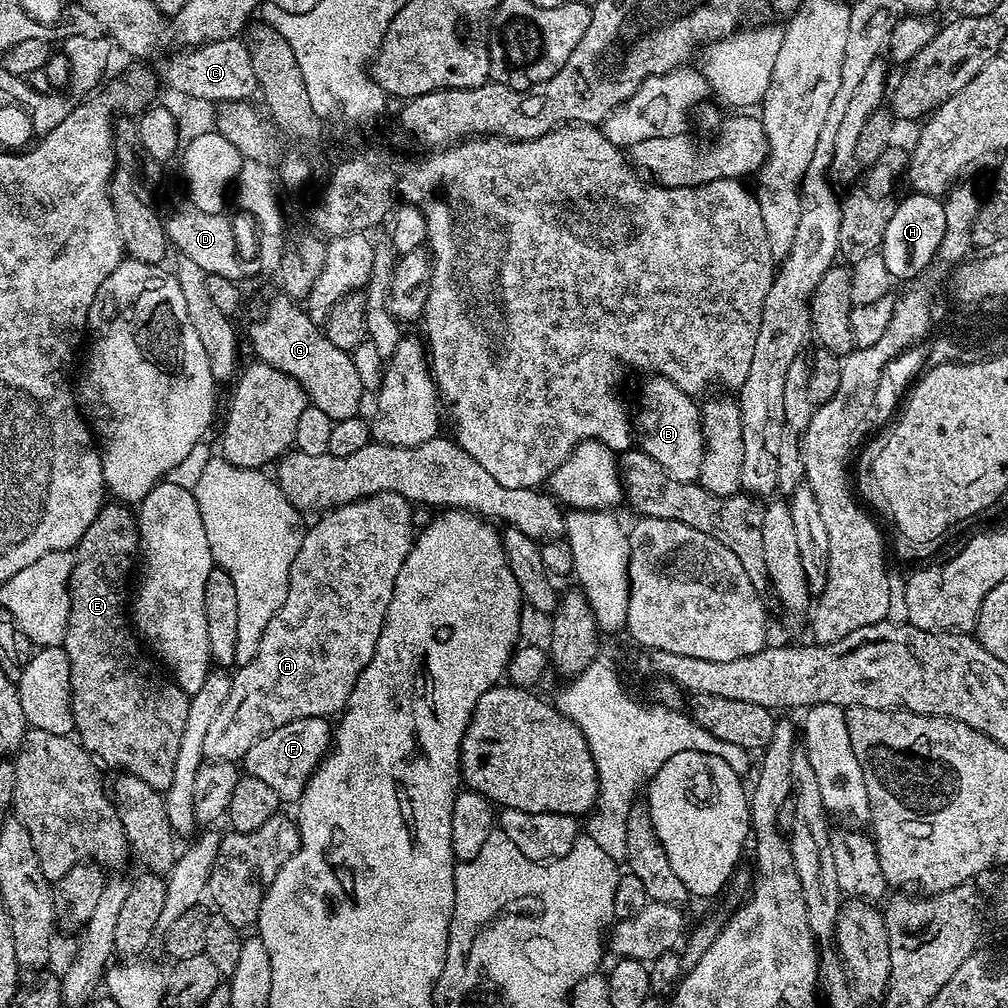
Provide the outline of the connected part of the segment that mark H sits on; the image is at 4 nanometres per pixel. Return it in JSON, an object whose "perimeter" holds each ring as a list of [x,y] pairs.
{"perimeter":[[[912,192],[908,194],[908,197],[901,199],[899,203],[896,205],[896,209],[894,210],[894,215],[890,218],[890,223],[886,226],[886,234],[882,238],[882,242],[880,243],[880,253],[882,254],[882,258],[886,258],[886,266],[890,269],[890,274],[892,275],[893,281],[900,282],[900,280],[908,280],[904,282],[912,282],[915,276],[920,276],[924,271],[927,270],[928,267],[932,264],[932,259],[935,261],[937,259],[938,253],[940,251],[940,246],[942,244],[942,234],[946,232],[946,210],[944,209],[944,202],[941,197],[938,196],[927,196],[924,192]]]}

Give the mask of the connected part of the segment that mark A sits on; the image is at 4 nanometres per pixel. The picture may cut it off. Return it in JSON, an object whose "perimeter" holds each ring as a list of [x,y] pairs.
{"perimeter":[[[379,492],[325,511],[319,517],[321,520],[305,531],[302,546],[290,566],[286,602],[282,602],[266,630],[262,630],[258,654],[235,669],[230,694],[226,694],[218,714],[214,714],[206,729],[206,739],[202,742],[205,761],[243,761],[254,742],[266,738],[278,726],[286,726],[286,722],[311,716],[332,718],[343,712],[362,670],[366,670],[374,654],[374,646],[378,646],[386,610],[390,610],[390,598],[394,598],[398,570],[402,570],[402,562],[406,562],[406,554],[412,549],[412,511],[413,505],[402,494]]]}

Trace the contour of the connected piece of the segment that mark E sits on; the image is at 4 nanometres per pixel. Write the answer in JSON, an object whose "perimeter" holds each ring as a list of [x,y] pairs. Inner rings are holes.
{"perimeter":[[[120,502],[105,503],[98,518],[90,522],[86,534],[82,534],[80,543],[74,549],[72,573],[68,579],[70,618],[62,647],[70,664],[73,729],[84,751],[95,757],[101,765],[104,763],[112,768],[120,768],[116,770],[140,778],[146,782],[146,786],[163,794],[167,792],[170,782],[174,782],[174,758],[178,758],[182,730],[186,730],[190,696],[163,671],[156,672],[157,665],[147,655],[144,657],[140,653],[141,645],[126,615],[130,584],[128,588],[128,576],[124,572],[131,568],[133,571],[140,542],[140,534],[136,531],[137,513],[128,508],[131,507]]]}

